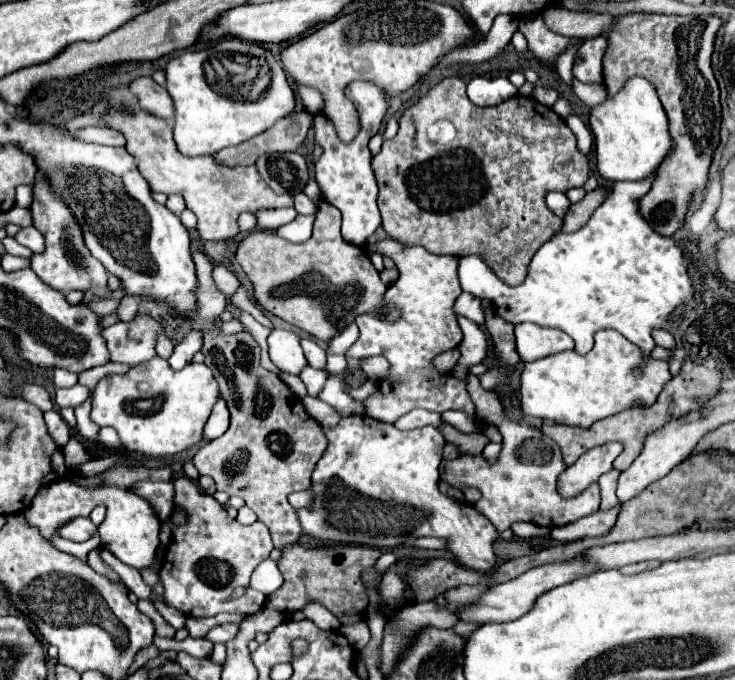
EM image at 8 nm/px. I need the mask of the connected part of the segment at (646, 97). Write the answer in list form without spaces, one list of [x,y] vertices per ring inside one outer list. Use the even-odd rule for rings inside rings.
[[[643,78],[627,80],[621,92],[595,106],[591,110],[589,122],[595,134],[597,172],[603,180],[637,182],[649,178],[665,160],[673,144],[669,134],[669,118],[665,116],[657,92]]]

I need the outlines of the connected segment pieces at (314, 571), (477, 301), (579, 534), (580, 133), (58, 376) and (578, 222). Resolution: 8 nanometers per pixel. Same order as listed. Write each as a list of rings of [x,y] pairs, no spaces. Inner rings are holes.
[[[287,546],[283,550],[283,558],[279,560],[279,570],[285,582],[279,590],[275,590],[275,594],[269,596],[267,606],[279,612],[297,612],[307,602],[315,600],[321,602],[329,612],[333,612],[343,626],[355,624],[357,620],[363,620],[369,604],[367,588],[361,582],[361,574],[367,568],[371,568],[371,564],[375,564],[379,556],[381,552],[377,548],[365,546],[331,546],[331,548]]]
[[[463,292],[455,302],[455,312],[461,316],[467,316],[469,320],[473,320],[481,326],[485,322],[485,310],[481,308],[481,302],[483,302],[481,298],[475,298],[473,294]]]
[[[617,504],[615,508],[609,508],[609,510],[597,510],[585,518],[577,520],[575,524],[553,528],[551,538],[557,542],[573,542],[573,540],[581,540],[581,538],[601,536],[615,526],[619,510],[621,510],[621,504]]]
[[[573,114],[565,119],[565,123],[575,134],[579,151],[589,158],[594,139],[588,126],[580,117]]]
[[[55,368],[53,370],[53,384],[59,386],[59,388],[71,388],[77,384],[77,376],[67,372],[67,370],[61,370],[61,368]]]
[[[595,190],[595,192],[589,192],[581,202],[573,204],[569,208],[569,212],[565,214],[563,218],[563,226],[559,232],[575,232],[577,228],[581,228],[583,224],[587,224],[589,216],[595,212],[595,208],[603,202],[603,190]]]

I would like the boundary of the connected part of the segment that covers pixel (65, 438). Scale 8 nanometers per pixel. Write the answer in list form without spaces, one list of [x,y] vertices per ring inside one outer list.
[[[49,410],[43,416],[45,416],[45,424],[47,424],[47,430],[49,430],[49,436],[55,440],[55,444],[59,448],[63,448],[69,442],[69,436],[71,436],[69,426],[65,424],[65,420],[59,416],[57,410]]]

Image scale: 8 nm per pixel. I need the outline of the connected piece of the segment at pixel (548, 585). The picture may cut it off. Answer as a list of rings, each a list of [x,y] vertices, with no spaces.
[[[575,556],[575,558],[565,560],[565,562],[553,562],[549,566],[543,564],[543,566],[531,568],[525,574],[521,574],[519,578],[515,578],[515,580],[509,580],[509,582],[503,582],[503,584],[495,584],[489,592],[485,592],[481,596],[479,602],[475,602],[473,606],[461,610],[459,618],[461,620],[469,620],[469,622],[481,622],[481,624],[517,620],[523,614],[527,614],[533,608],[533,604],[537,602],[537,598],[541,594],[545,594],[547,590],[551,590],[555,586],[561,586],[561,584],[567,584],[567,582],[573,582],[579,576],[589,576],[589,574],[593,574],[597,570],[599,570],[599,566],[595,562],[591,562],[591,560],[587,560],[585,556]]]

